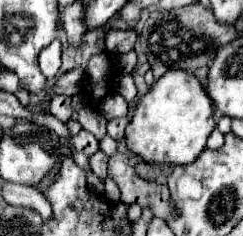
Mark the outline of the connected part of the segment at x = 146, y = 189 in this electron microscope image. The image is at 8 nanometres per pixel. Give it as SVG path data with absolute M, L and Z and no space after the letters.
M116 153L114 157L110 157L108 175L120 187L122 201L126 205L130 203L140 203L142 207L148 205L160 219L170 219L176 215L166 185L144 183L144 179L136 175L134 167L130 165L130 159L124 153Z

